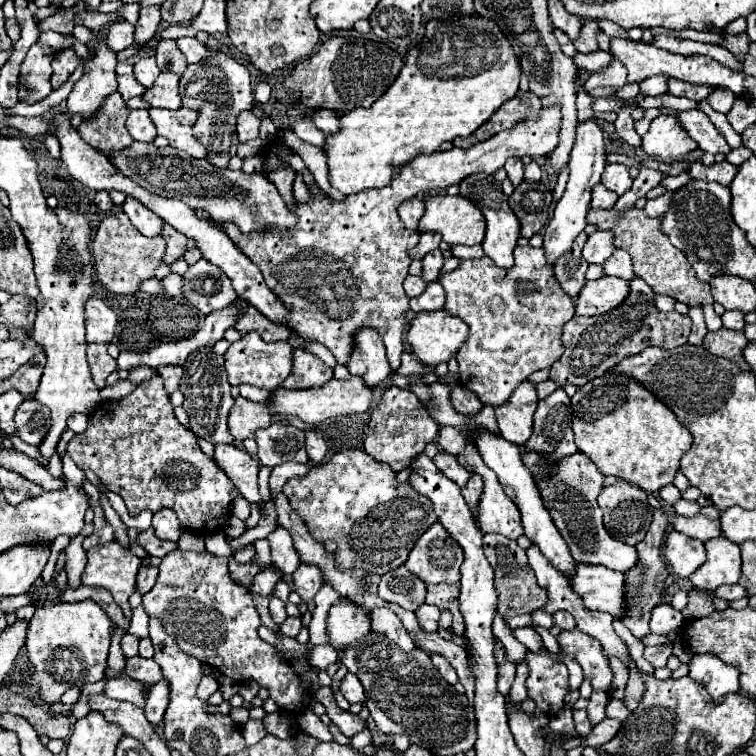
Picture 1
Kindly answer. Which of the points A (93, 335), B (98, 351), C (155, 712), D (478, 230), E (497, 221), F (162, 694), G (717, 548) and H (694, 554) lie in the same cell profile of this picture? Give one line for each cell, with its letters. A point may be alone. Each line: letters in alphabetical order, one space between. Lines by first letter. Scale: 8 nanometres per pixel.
A
B
C F
D
E
G
H

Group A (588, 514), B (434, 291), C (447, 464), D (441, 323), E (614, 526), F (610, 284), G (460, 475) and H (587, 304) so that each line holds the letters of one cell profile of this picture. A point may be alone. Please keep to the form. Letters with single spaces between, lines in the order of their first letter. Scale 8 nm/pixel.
A
B
C G
D
E
F H

